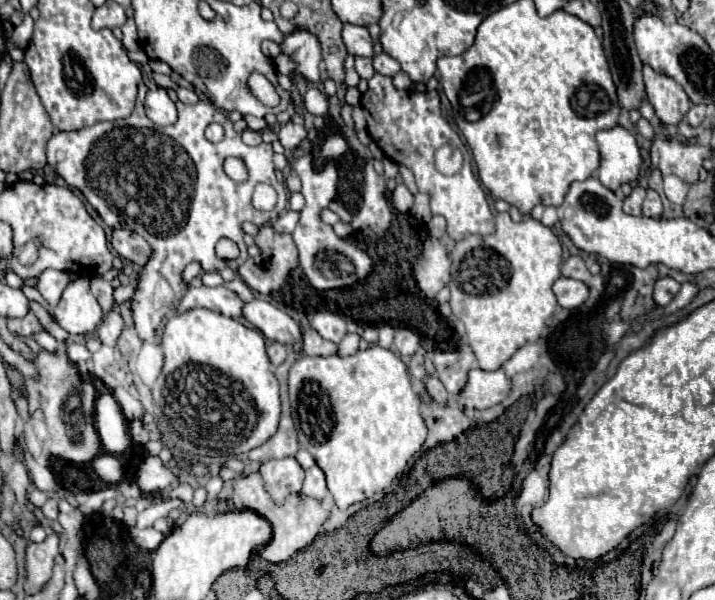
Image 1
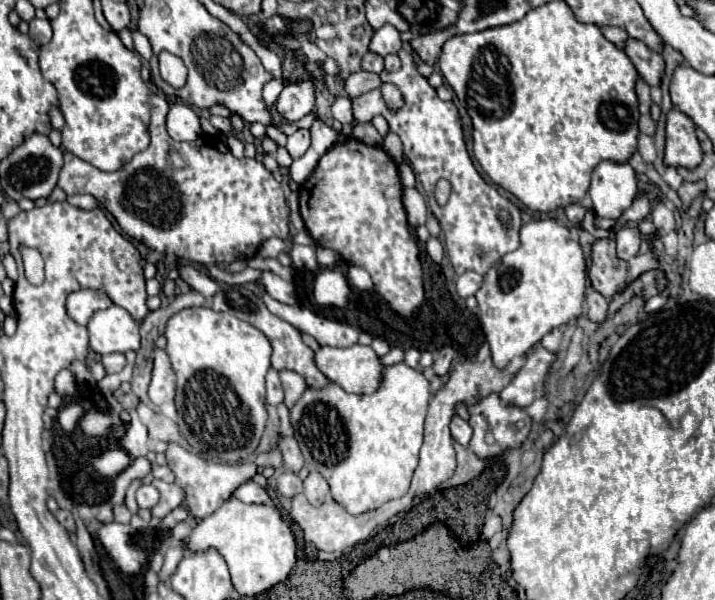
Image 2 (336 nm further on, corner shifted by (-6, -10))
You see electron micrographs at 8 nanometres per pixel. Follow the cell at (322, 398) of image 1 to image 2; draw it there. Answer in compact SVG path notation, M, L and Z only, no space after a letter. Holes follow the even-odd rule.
M400 362L384 368L382 386L370 396L348 394L334 382L320 390L306 388L290 410L290 422L306 466L324 476L338 504L350 514L362 514L408 492L418 466L428 402L430 384L424 374Z

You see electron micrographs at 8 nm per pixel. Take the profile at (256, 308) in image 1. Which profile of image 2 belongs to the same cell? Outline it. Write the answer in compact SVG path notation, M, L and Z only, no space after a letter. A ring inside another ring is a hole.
M322 346L316 352L316 366L328 380L354 394L374 394L382 384L384 364L370 346Z

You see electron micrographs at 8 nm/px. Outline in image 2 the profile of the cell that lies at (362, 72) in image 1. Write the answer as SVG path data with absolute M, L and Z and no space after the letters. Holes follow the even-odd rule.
M368 52L364 58L362 58L362 70L368 70L368 72L376 72L380 74L384 70L384 58L380 54L374 54L374 52Z

